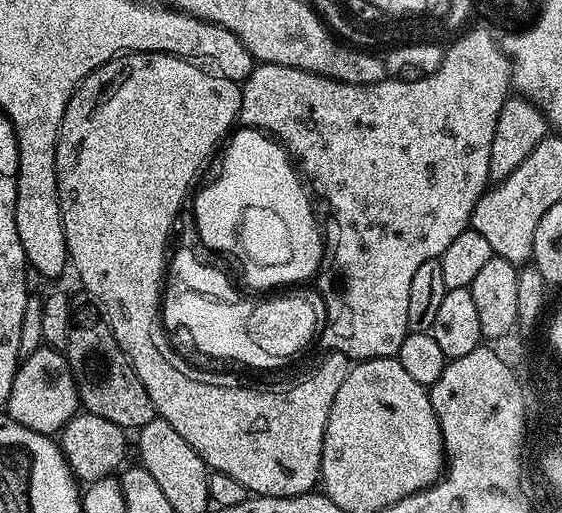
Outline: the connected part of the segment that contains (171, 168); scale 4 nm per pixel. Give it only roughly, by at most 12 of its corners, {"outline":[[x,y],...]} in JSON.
{"outline":[[131,53],[70,96],[69,262],[156,417],[250,495],[297,497],[351,360],[293,394],[196,382],[165,245],[241,86]]}

